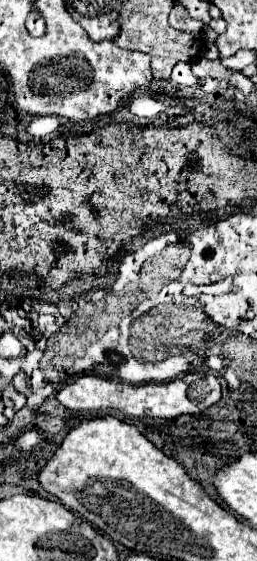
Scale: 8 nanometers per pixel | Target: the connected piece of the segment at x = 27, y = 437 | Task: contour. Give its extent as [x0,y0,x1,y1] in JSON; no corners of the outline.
[16,429,42,451]

